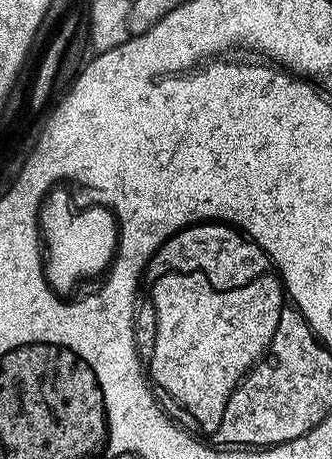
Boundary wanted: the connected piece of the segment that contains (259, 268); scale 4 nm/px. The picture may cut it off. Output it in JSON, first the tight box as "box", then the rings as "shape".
{"box":[130,219,284,343],"shape":[[[224,219],[186,221],[186,225],[178,225],[174,233],[158,241],[154,253],[146,257],[142,273],[138,273],[130,333],[136,335],[139,342],[152,343],[156,335],[162,334],[162,321],[158,321],[154,306],[154,288],[162,285],[162,279],[170,281],[170,277],[202,277],[202,281],[218,293],[246,293],[246,289],[254,289],[254,285],[262,285],[262,281],[274,281],[274,285],[284,286],[284,275],[280,275],[278,261],[260,242],[236,227],[236,223]]]}

